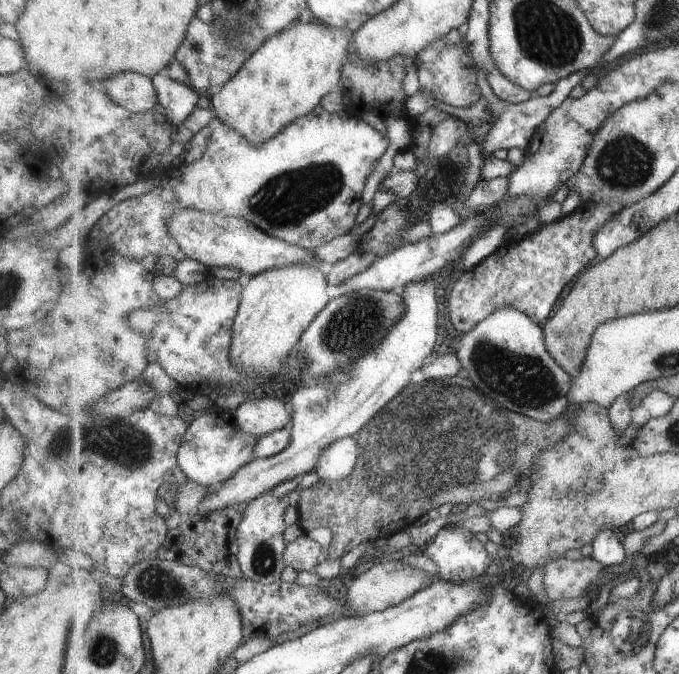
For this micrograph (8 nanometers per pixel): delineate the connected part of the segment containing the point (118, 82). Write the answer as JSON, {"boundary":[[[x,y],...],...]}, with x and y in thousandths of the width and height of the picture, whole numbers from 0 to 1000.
{"boundary":[[[178,107],[150,122],[158,139],[191,166],[236,165],[231,134],[224,114]]]}

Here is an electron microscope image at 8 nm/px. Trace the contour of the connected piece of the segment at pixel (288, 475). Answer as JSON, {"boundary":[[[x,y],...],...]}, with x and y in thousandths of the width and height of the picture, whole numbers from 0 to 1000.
{"boundary":[[[635,411],[620,418],[605,418],[589,432],[596,445],[596,469],[573,490],[567,504],[541,528],[529,528],[514,549],[467,567],[464,573],[445,570],[426,595],[432,626],[430,656],[417,671],[396,680],[377,680],[361,688],[340,712],[328,715],[302,736],[293,746],[293,760],[311,763],[346,748],[368,746],[409,718],[464,700],[473,671],[493,653],[521,648],[541,632],[573,596],[588,588],[602,570],[605,558],[629,540],[639,527],[647,501],[647,445],[644,445],[645,412]]]}

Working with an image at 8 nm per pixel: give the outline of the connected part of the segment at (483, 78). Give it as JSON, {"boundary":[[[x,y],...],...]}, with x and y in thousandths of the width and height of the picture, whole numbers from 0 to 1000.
{"boundary":[[[703,101],[705,104],[705,120],[707,131],[711,142],[717,145],[717,154],[720,154],[720,163],[723,163],[723,169],[729,172],[729,178],[726,178],[726,190],[717,196],[714,209],[707,217],[707,230],[710,237],[717,237],[720,231],[726,231],[726,226],[729,223],[735,223],[735,220],[764,220],[769,223],[770,228],[779,223],[779,217],[782,217],[782,208],[788,202],[791,191],[809,175],[809,171],[817,163],[823,160],[826,154],[832,151],[838,145],[838,139],[841,139],[841,134],[854,125],[856,119],[862,116],[863,111],[870,110],[870,102],[865,101],[865,104],[856,104],[853,107],[847,107],[847,110],[838,111],[835,116],[825,119],[816,128],[816,134],[804,142],[786,142],[782,148],[753,154],[751,151],[738,148],[723,128],[720,128],[720,116],[717,116],[717,107],[711,104],[711,101]]]}

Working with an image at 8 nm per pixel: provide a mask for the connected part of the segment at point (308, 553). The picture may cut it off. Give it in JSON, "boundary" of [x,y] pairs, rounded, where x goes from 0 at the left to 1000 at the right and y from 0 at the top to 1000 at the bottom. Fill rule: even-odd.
{"boundary":[[[445,791],[437,800],[424,806],[418,822],[420,837],[439,850],[446,846],[461,850],[467,837],[477,828],[473,819],[476,819],[473,807]]]}

